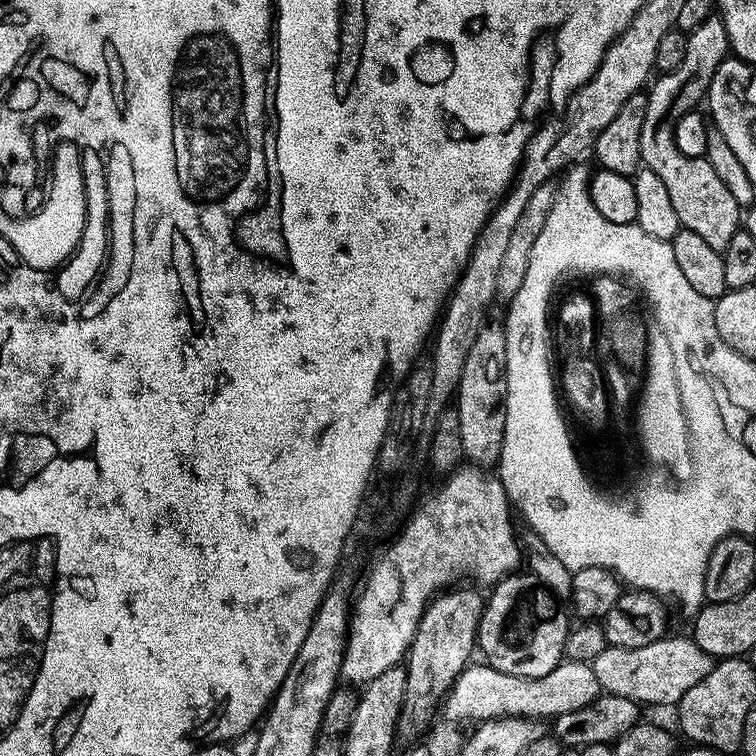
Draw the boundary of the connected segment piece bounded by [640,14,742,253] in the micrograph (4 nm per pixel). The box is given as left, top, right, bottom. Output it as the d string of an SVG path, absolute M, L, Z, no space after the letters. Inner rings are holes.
M713 14L702 22L693 32L687 33L686 58L678 70L670 70L657 75L647 89L646 118L642 122L642 138L640 139L640 158L643 167L654 170L670 193L670 203L678 213L680 227L698 234L714 250L723 253L734 238L742 224L742 206L734 202L734 194L726 190L726 182L714 174L714 166L710 166L707 158L699 156L690 158L674 146L674 126L682 114L693 111L696 104L705 99L708 87L718 74L718 66L729 59L730 49L724 19ZM656 80L656 81L655 81Z

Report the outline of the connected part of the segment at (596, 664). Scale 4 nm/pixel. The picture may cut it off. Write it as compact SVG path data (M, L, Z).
M670 634L647 643L646 646L624 648L607 645L590 663L601 689L607 695L630 698L646 706L674 706L690 685L705 677L710 667L710 658L691 637Z

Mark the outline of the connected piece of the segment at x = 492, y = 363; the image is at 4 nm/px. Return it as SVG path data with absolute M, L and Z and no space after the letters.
M485 323L478 338L474 338L474 346L470 346L470 354L466 354L466 366L462 366L462 378L454 397L464 454L477 466L492 466L499 461L506 430L506 334L499 323L492 323Z

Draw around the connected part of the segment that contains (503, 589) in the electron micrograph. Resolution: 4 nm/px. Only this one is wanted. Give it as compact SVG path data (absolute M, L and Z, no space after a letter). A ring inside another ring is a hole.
M524 570L496 581L489 592L492 593L487 593L476 635L479 655L484 655L483 663L502 674L522 678L550 674L565 659L564 647L570 631L569 613L560 609L561 601L536 576Z

